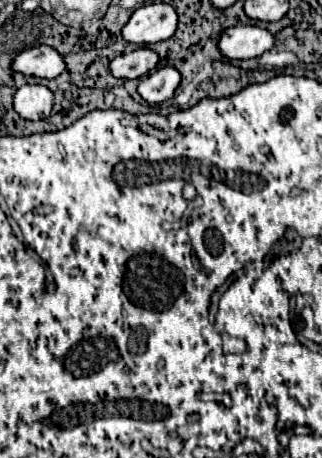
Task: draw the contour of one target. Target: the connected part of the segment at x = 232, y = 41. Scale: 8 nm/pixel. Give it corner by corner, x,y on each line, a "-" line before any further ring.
258,26
226,28
218,40
218,50
228,60
256,58
262,56
272,46
274,46
272,34

